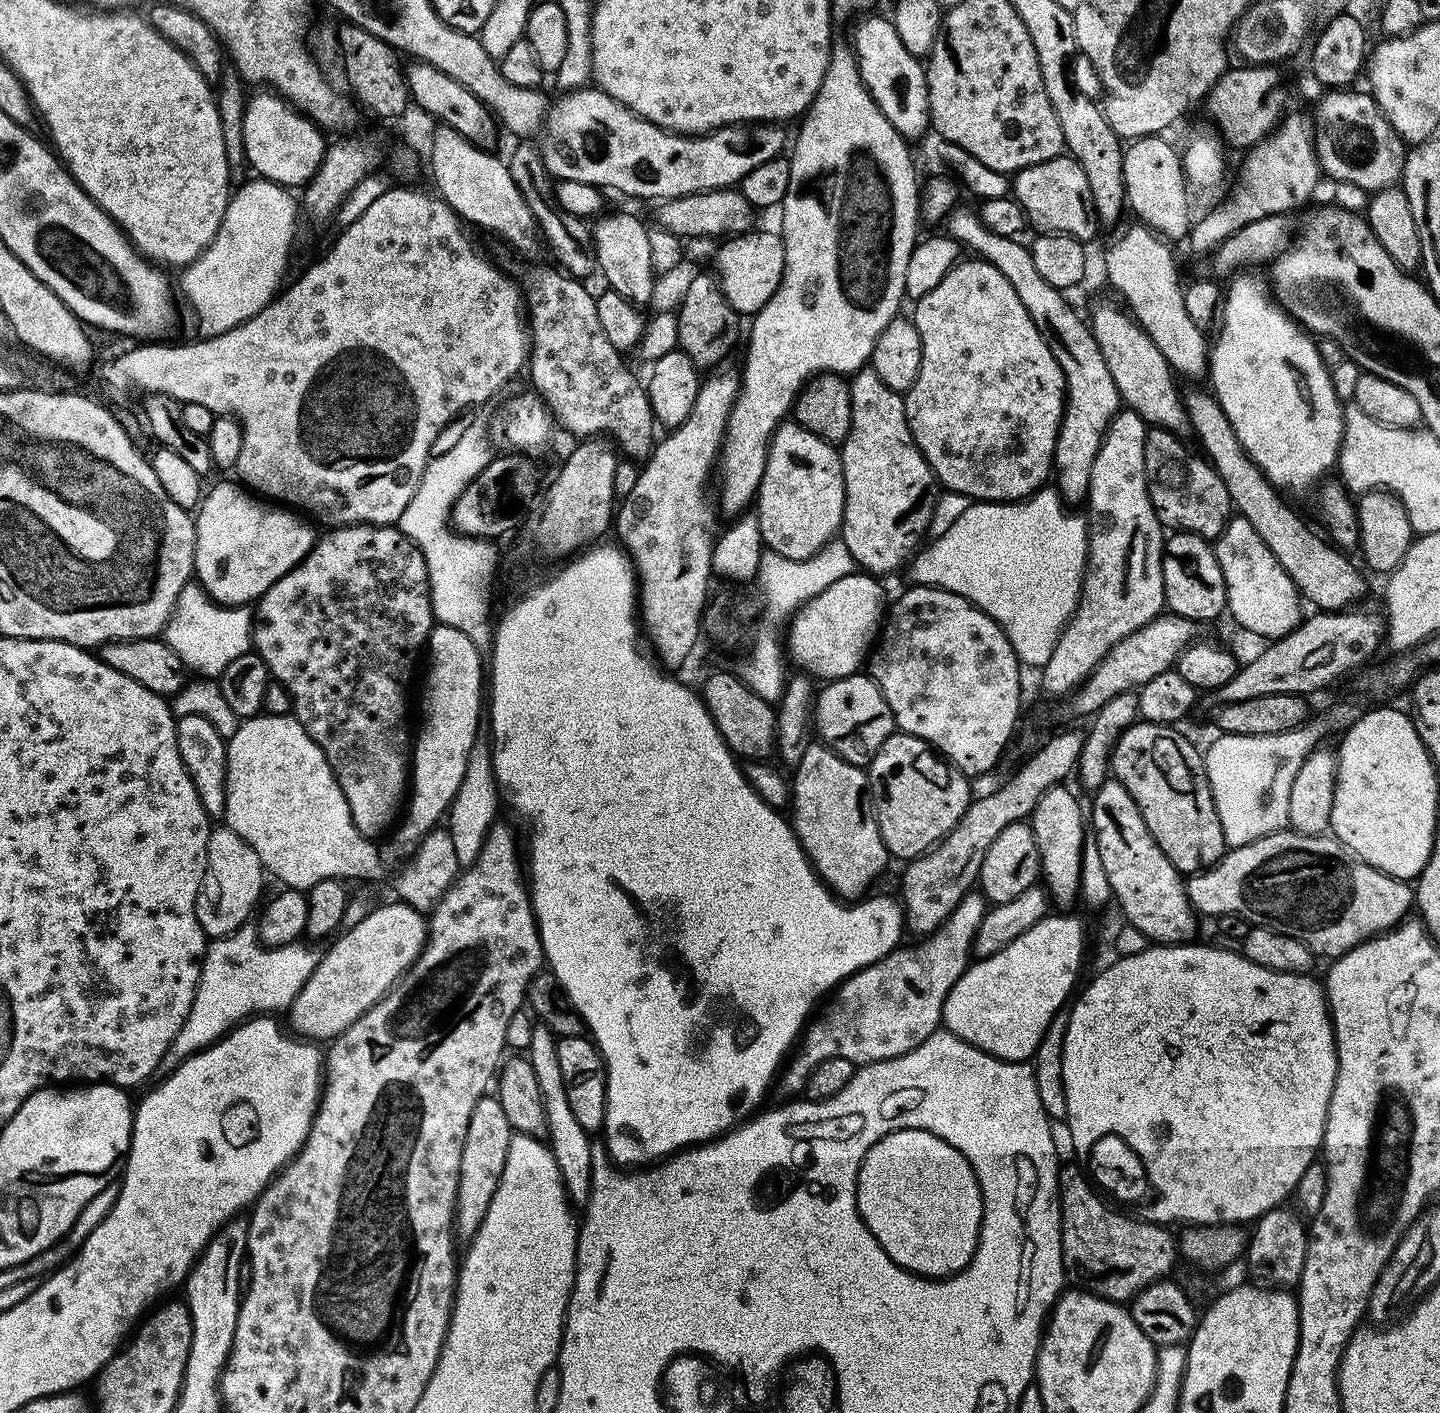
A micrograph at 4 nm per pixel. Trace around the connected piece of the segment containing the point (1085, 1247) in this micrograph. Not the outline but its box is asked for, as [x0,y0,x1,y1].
[1060,1164,1178,1302]

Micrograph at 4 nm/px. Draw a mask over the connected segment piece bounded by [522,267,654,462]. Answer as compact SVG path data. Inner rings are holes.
M532 268L524 276L522 288L523 295L526 297L526 327L530 333L530 355L526 365L526 372L532 375L532 384L535 395L546 405L547 411L553 417L560 419L560 424L568 432L573 432L576 438L611 438L615 447L619 449L625 457L631 458L636 462L643 462L652 455L654 439L652 440L652 428L654 429L654 417L652 407L648 401L648 394L643 383L636 381L636 376L630 369L626 368L620 361L621 353L610 342L606 331L603 330L602 321L598 318L598 306L596 305L597 297L587 292L585 286L579 279L575 279L563 271L552 268Z

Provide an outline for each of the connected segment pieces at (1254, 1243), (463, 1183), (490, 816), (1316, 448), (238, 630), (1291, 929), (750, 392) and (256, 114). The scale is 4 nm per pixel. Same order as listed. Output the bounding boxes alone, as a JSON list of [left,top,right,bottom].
[[1246,1206,1310,1289],[454,1094,513,1241],[446,716,500,867],[1207,274,1345,490],[162,582,253,678],[1186,830,1414,958],[718,42,921,514],[242,90,326,190]]

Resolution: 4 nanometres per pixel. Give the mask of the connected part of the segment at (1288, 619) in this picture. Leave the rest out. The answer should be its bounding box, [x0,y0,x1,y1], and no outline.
[1214,515,1302,642]

